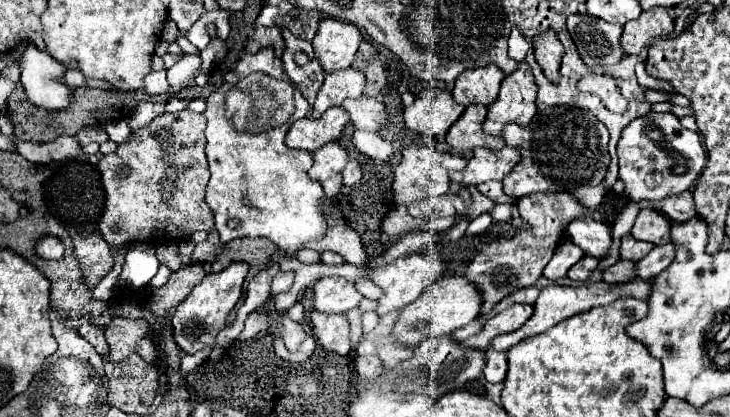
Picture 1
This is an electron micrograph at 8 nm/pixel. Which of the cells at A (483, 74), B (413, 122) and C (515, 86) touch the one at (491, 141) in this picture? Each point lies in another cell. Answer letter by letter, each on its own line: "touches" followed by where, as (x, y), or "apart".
A: touches (477, 103)
B: touches (454, 122)
C: touches (483, 123)

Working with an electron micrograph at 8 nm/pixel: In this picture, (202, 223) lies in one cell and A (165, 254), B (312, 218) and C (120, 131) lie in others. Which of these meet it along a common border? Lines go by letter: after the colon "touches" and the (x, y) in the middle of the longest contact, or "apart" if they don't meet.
A: touches (165, 243)
B: touches (209, 172)
C: touches (127, 138)

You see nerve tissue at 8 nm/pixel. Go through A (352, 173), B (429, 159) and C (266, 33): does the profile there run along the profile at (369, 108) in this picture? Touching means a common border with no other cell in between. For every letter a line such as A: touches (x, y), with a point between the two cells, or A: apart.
A: apart
B: apart
C: apart

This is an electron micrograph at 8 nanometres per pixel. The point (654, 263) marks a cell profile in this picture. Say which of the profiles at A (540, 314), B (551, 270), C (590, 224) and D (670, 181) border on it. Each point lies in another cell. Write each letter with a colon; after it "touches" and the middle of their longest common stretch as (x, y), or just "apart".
A: touches (643, 280)
B: apart
C: apart
D: apart

